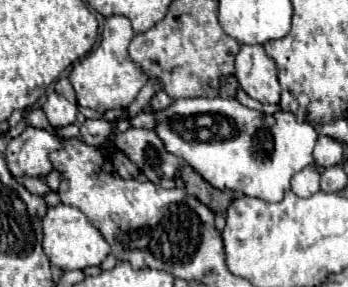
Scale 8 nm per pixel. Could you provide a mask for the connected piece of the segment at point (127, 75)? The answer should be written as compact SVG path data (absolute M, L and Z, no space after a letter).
M109 16L105 20L99 46L91 50L83 60L75 62L69 74L69 80L77 94L77 104L105 112L111 108L125 108L135 100L139 90L147 84L147 76L129 60L127 46L133 36L135 32L125 16Z

